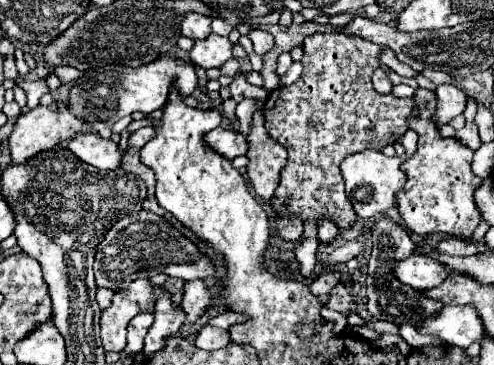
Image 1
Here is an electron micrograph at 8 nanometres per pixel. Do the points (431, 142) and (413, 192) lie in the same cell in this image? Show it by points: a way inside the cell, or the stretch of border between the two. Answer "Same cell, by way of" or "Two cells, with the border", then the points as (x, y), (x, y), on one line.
Same cell, by way of (430, 168)

